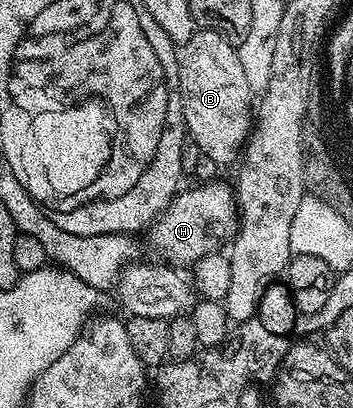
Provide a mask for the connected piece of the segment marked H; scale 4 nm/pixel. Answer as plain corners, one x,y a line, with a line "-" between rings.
211,181
187,186
179,190
174,200
167,205
161,215
150,224
144,238
154,251
162,251
161,258
170,265
193,265
206,255
215,254
222,239
230,239
240,227
240,208
232,194
232,187
226,183

